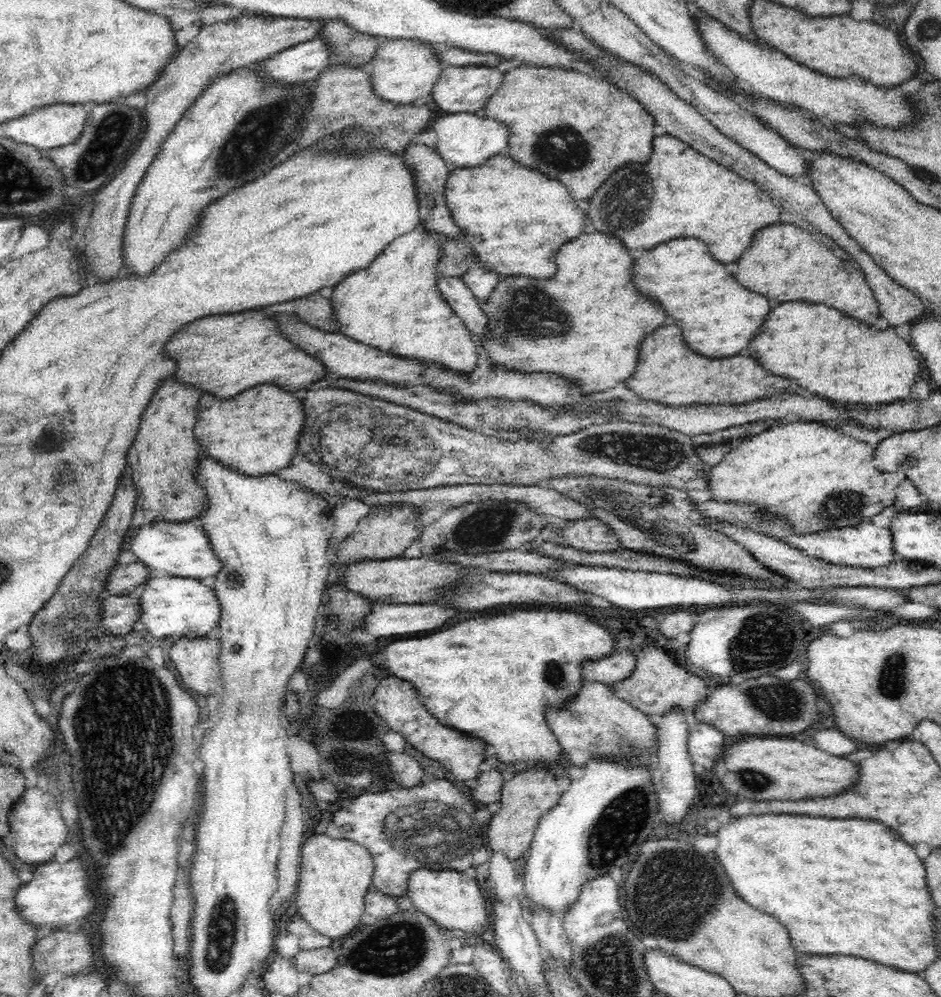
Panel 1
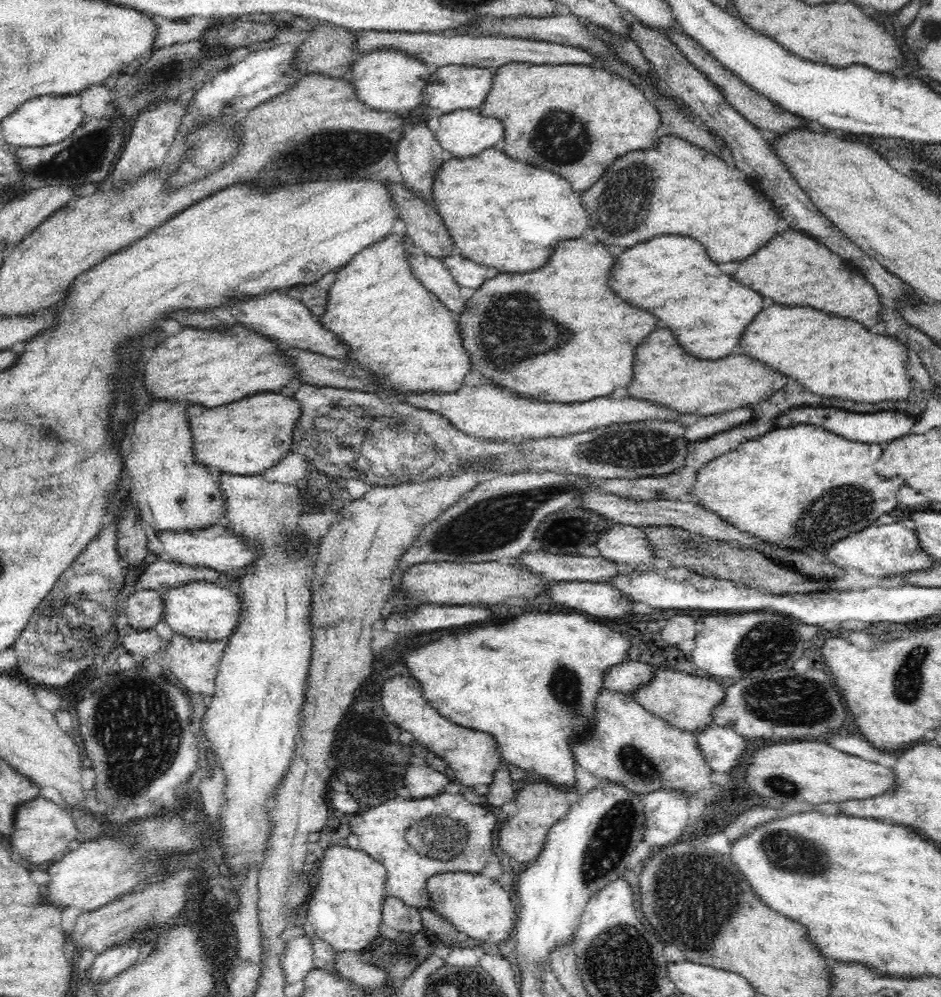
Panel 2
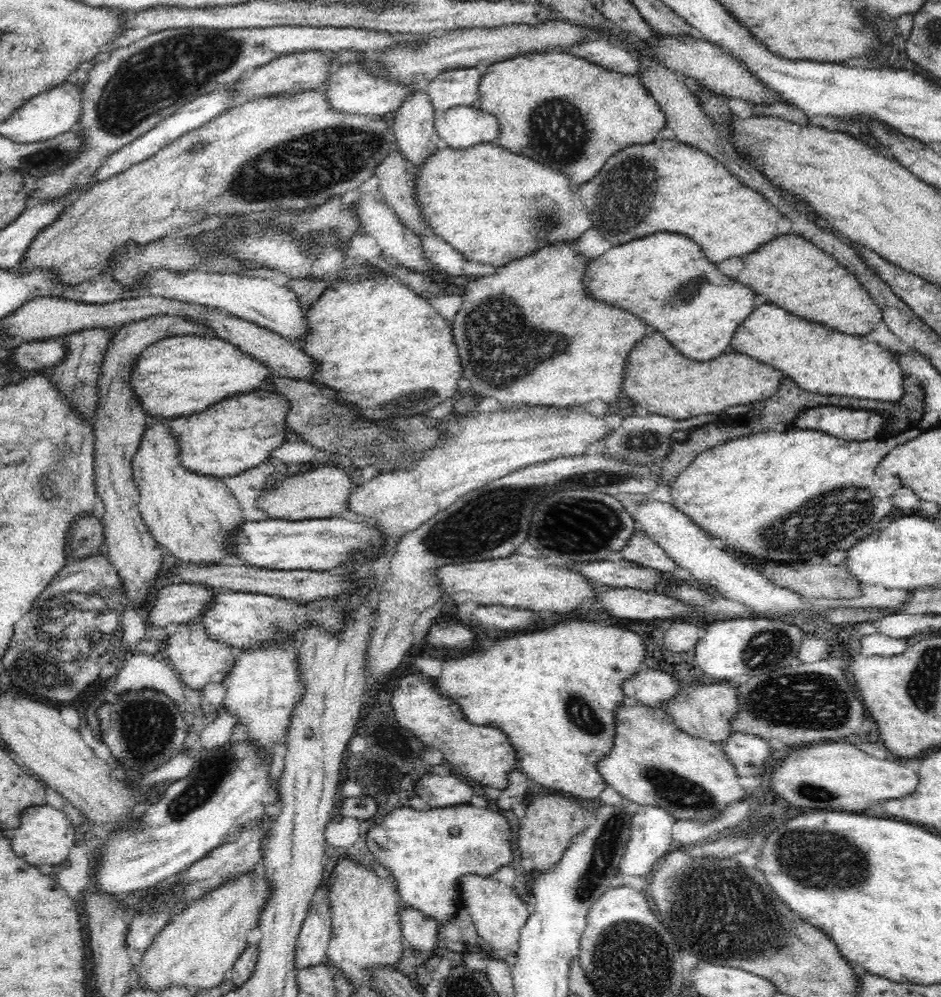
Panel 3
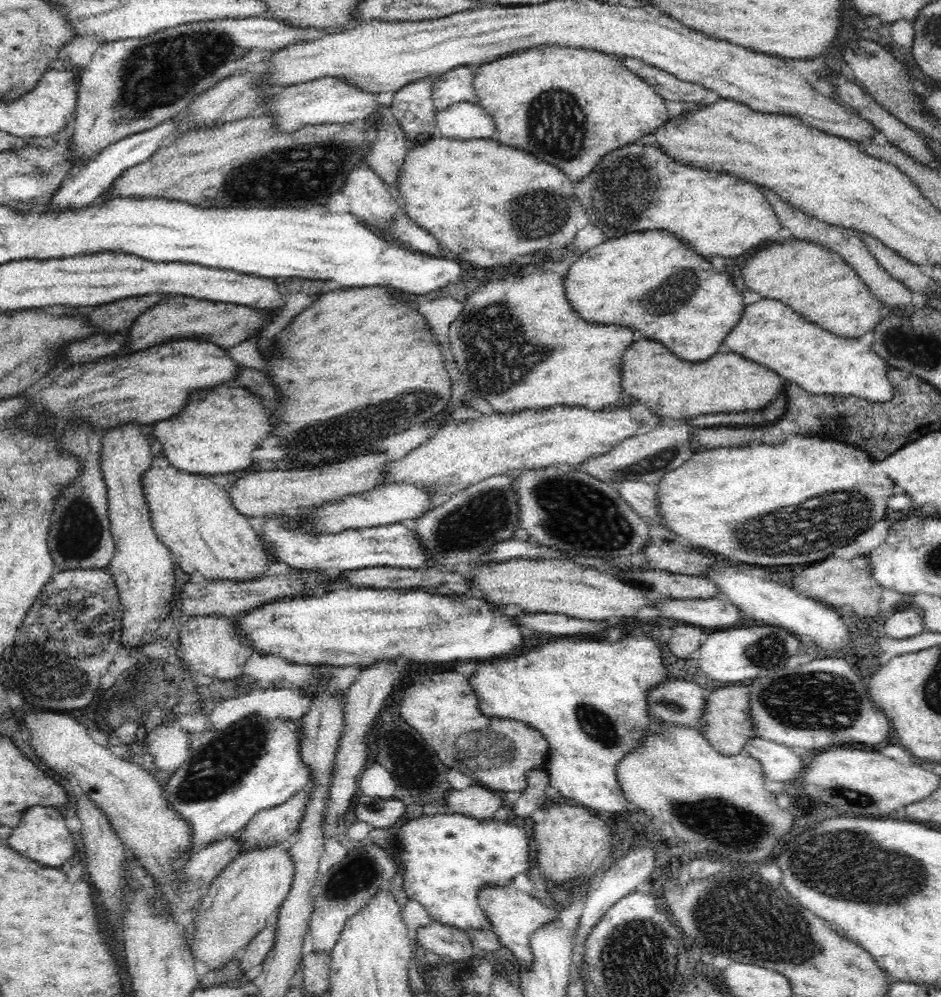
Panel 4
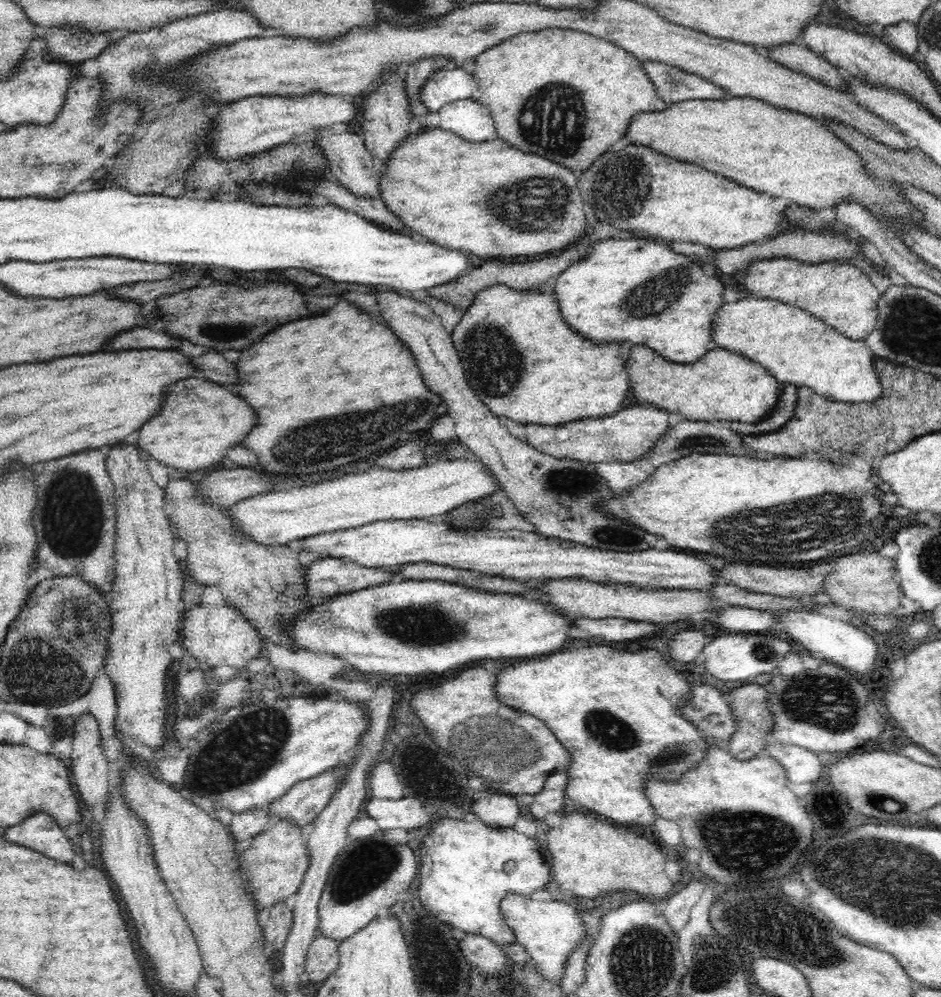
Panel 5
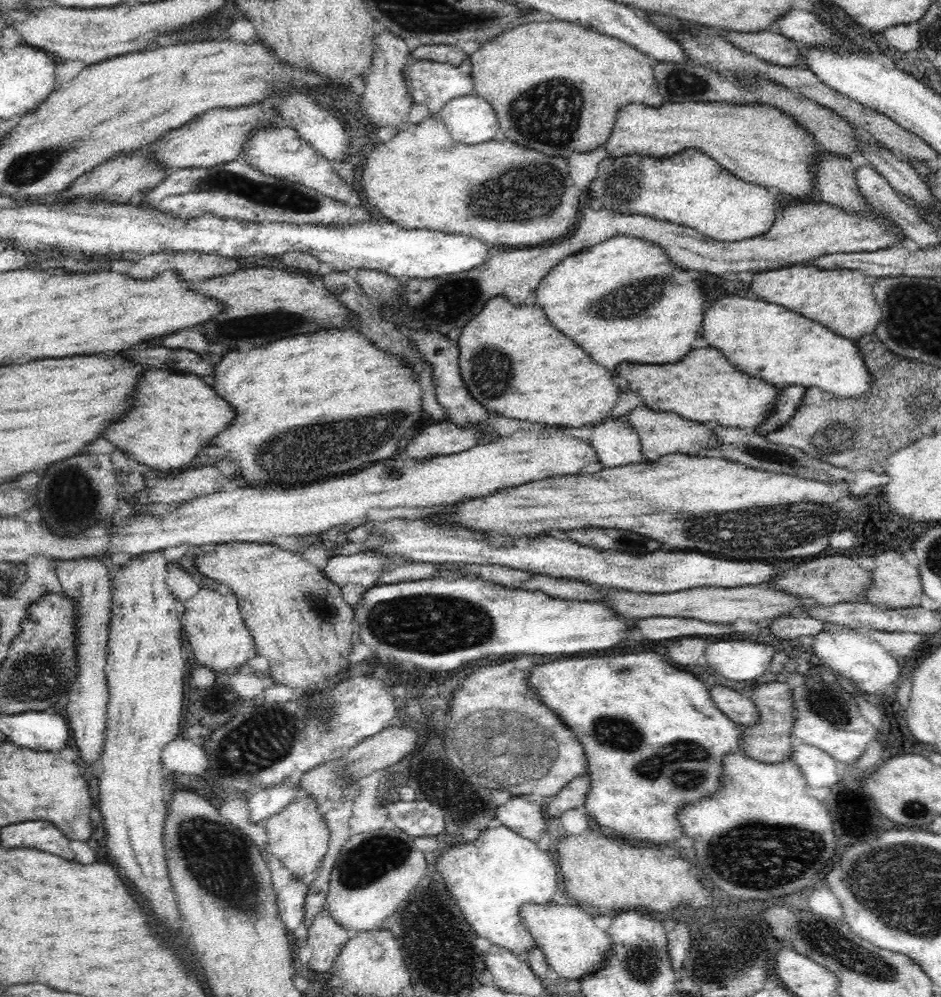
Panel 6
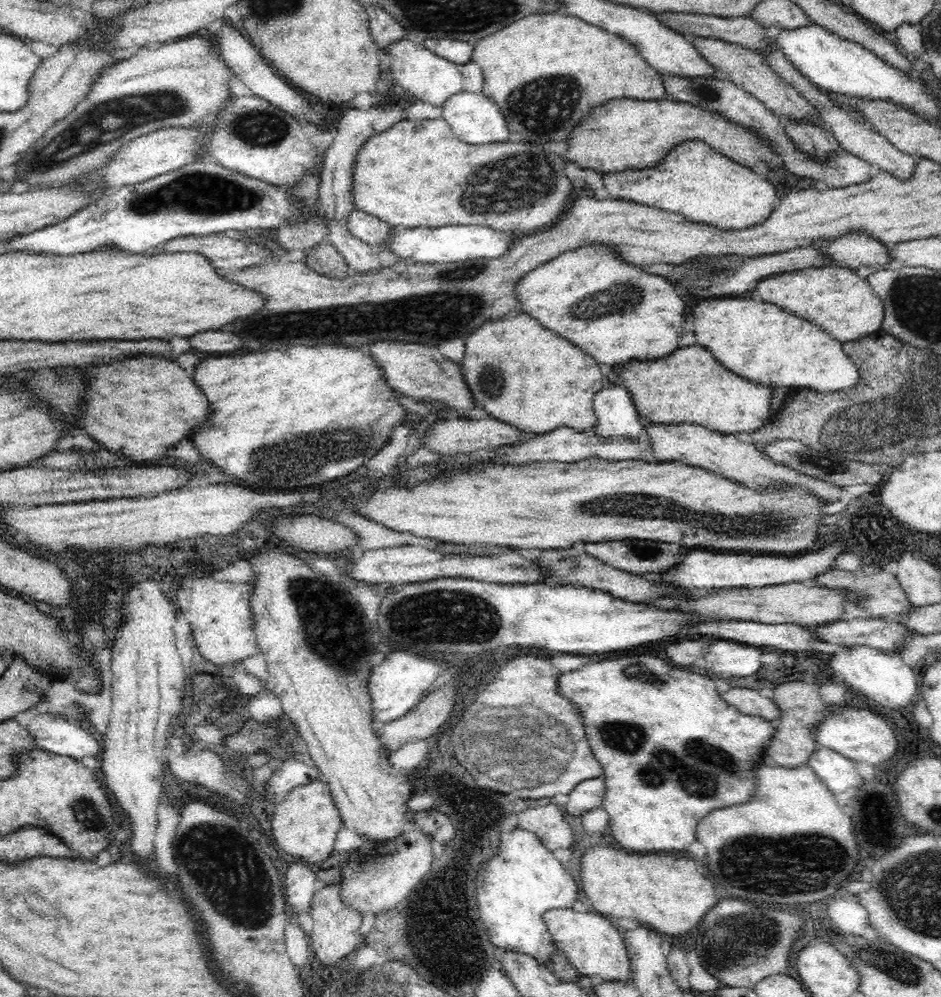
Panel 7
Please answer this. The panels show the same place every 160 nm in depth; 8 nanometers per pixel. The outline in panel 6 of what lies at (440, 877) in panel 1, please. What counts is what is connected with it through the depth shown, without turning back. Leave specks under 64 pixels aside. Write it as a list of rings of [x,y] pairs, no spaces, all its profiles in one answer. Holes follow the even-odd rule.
[[[557,903],[524,905],[521,920],[532,932],[536,947],[540,949],[553,975],[572,980],[594,975],[608,966],[612,956],[613,937],[596,927],[594,915],[582,906]]]

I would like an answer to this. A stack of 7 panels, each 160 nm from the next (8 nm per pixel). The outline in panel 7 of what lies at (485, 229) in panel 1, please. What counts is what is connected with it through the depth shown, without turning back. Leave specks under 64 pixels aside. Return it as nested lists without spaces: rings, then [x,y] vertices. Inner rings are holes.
[[[442,117],[437,120],[402,120],[386,132],[374,134],[355,154],[351,202],[368,215],[382,218],[392,227],[442,228],[442,226],[490,225],[516,229],[525,235],[538,228],[554,225],[573,200],[573,185],[564,174],[562,158],[542,150],[538,144],[514,142],[470,146],[452,134]]]

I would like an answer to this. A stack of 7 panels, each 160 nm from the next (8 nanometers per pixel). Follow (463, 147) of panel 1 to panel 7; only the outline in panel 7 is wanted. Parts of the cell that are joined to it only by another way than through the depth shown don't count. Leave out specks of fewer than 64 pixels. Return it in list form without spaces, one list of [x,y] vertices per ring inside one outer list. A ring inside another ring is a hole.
[[[462,90],[454,94],[443,104],[442,118],[450,126],[451,132],[458,136],[458,140],[466,144],[496,144],[513,139],[508,138],[510,130],[501,108],[483,92],[474,94]]]

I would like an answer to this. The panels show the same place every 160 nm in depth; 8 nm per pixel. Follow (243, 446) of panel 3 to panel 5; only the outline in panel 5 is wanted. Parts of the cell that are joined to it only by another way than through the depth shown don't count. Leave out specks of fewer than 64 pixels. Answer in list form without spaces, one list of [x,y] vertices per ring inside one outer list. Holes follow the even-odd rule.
[[[204,382],[202,386],[190,388],[192,392],[184,394],[168,394],[162,410],[139,426],[138,446],[146,458],[157,460],[168,468],[176,470],[213,469],[228,454],[226,450],[234,448],[234,440],[238,436],[246,436],[250,432],[250,424],[254,424],[254,412],[250,412],[250,404],[242,404],[238,396],[226,390],[220,384]]]

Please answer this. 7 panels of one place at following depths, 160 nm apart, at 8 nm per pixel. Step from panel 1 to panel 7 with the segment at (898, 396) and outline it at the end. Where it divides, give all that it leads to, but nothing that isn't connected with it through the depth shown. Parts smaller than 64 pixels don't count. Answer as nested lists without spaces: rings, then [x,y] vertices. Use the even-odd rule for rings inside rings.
[[[716,298],[698,302],[694,308],[694,336],[696,342],[708,348],[718,362],[722,362],[728,370],[736,372],[738,376],[748,378],[750,382],[766,384],[766,386],[800,386],[799,389],[811,389],[820,393],[839,392],[850,389],[859,378],[859,372],[854,364],[842,352],[842,344],[834,340],[828,332],[818,328],[816,324],[798,318],[782,308],[766,302],[756,302],[752,298]]]

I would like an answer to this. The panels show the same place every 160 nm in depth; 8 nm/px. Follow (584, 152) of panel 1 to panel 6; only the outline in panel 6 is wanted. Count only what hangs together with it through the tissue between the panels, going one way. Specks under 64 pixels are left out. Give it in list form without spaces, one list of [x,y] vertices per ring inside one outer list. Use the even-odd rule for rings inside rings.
[[[528,22],[487,41],[469,55],[474,94],[489,101],[497,114],[504,138],[538,148],[548,156],[568,158],[574,152],[596,150],[614,124],[614,112],[624,104],[662,105],[663,96],[653,75],[653,61],[623,40],[606,36],[575,22]]]

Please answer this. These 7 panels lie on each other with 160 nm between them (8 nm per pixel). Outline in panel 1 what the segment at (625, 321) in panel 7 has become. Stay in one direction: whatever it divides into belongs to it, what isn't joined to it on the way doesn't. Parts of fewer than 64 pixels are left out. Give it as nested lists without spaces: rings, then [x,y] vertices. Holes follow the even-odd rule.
[[[670,240],[648,250],[634,264],[634,282],[640,292],[658,300],[662,308],[668,312],[668,316],[676,320],[676,324],[684,332],[686,344],[694,352],[708,358],[726,358],[740,354],[740,350],[744,350],[746,344],[750,344],[750,336],[754,336],[754,328],[762,324],[762,316],[770,312],[770,300],[766,296],[742,288],[738,280],[726,270],[726,266],[718,264],[718,260],[710,256],[706,244],[702,244],[700,240]]]

